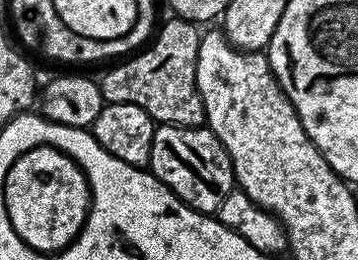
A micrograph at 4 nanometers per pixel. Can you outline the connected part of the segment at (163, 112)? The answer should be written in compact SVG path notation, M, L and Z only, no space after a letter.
M170 19L164 24L162 21L146 47L119 62L124 64L109 69L103 80L98 81L98 86L106 103L129 102L141 106L145 114L154 118L156 125L176 124L182 128L201 128L207 118L201 94L197 90L197 50L201 32L195 29L198 27L192 21Z

